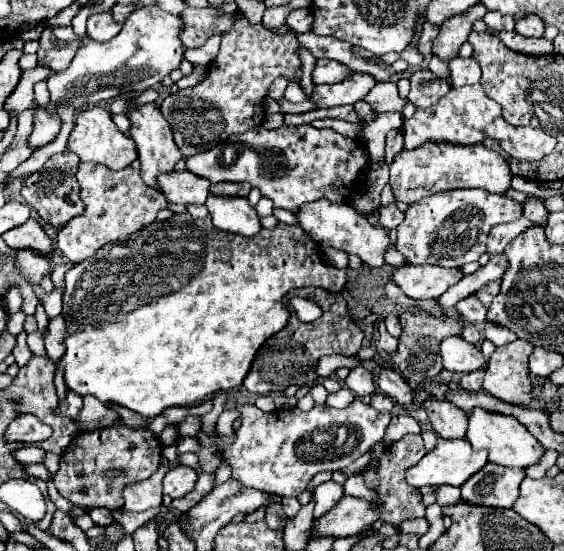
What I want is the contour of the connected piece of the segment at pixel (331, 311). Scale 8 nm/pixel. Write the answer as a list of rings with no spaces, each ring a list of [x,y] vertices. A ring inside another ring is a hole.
[[[301,288],[295,292],[289,292],[289,296],[303,296],[313,302],[317,302],[323,308],[323,316],[315,322],[299,322],[295,314],[289,320],[289,326],[283,328],[275,338],[271,336],[261,350],[257,352],[253,366],[243,382],[243,386],[249,392],[255,394],[271,394],[271,392],[283,392],[289,386],[313,386],[319,380],[317,374],[317,362],[325,354],[341,354],[341,356],[355,356],[363,342],[363,330],[349,318],[347,302],[341,294],[327,292],[323,288]]]

